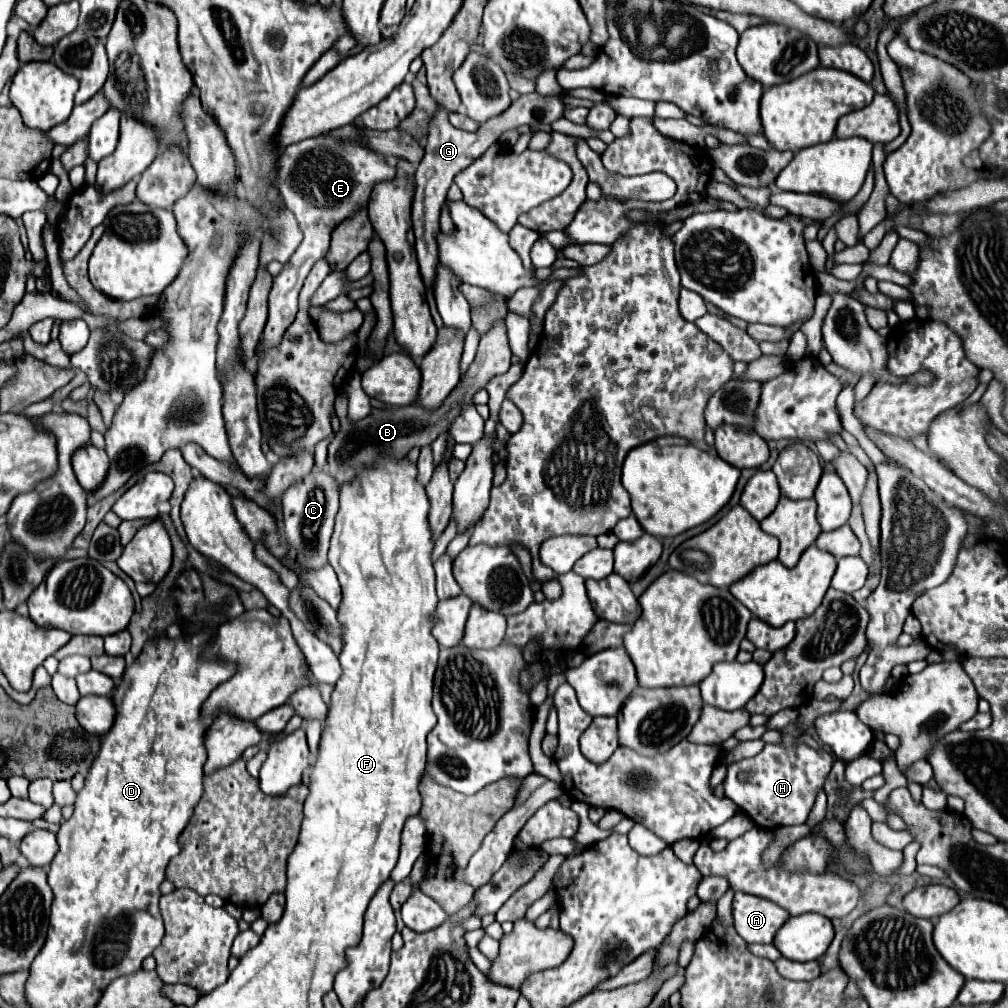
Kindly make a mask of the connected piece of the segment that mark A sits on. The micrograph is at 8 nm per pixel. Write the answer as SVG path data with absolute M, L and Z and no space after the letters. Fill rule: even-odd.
M736 893L732 903L734 929L746 943L772 943L778 929L790 919L788 911L764 897Z

